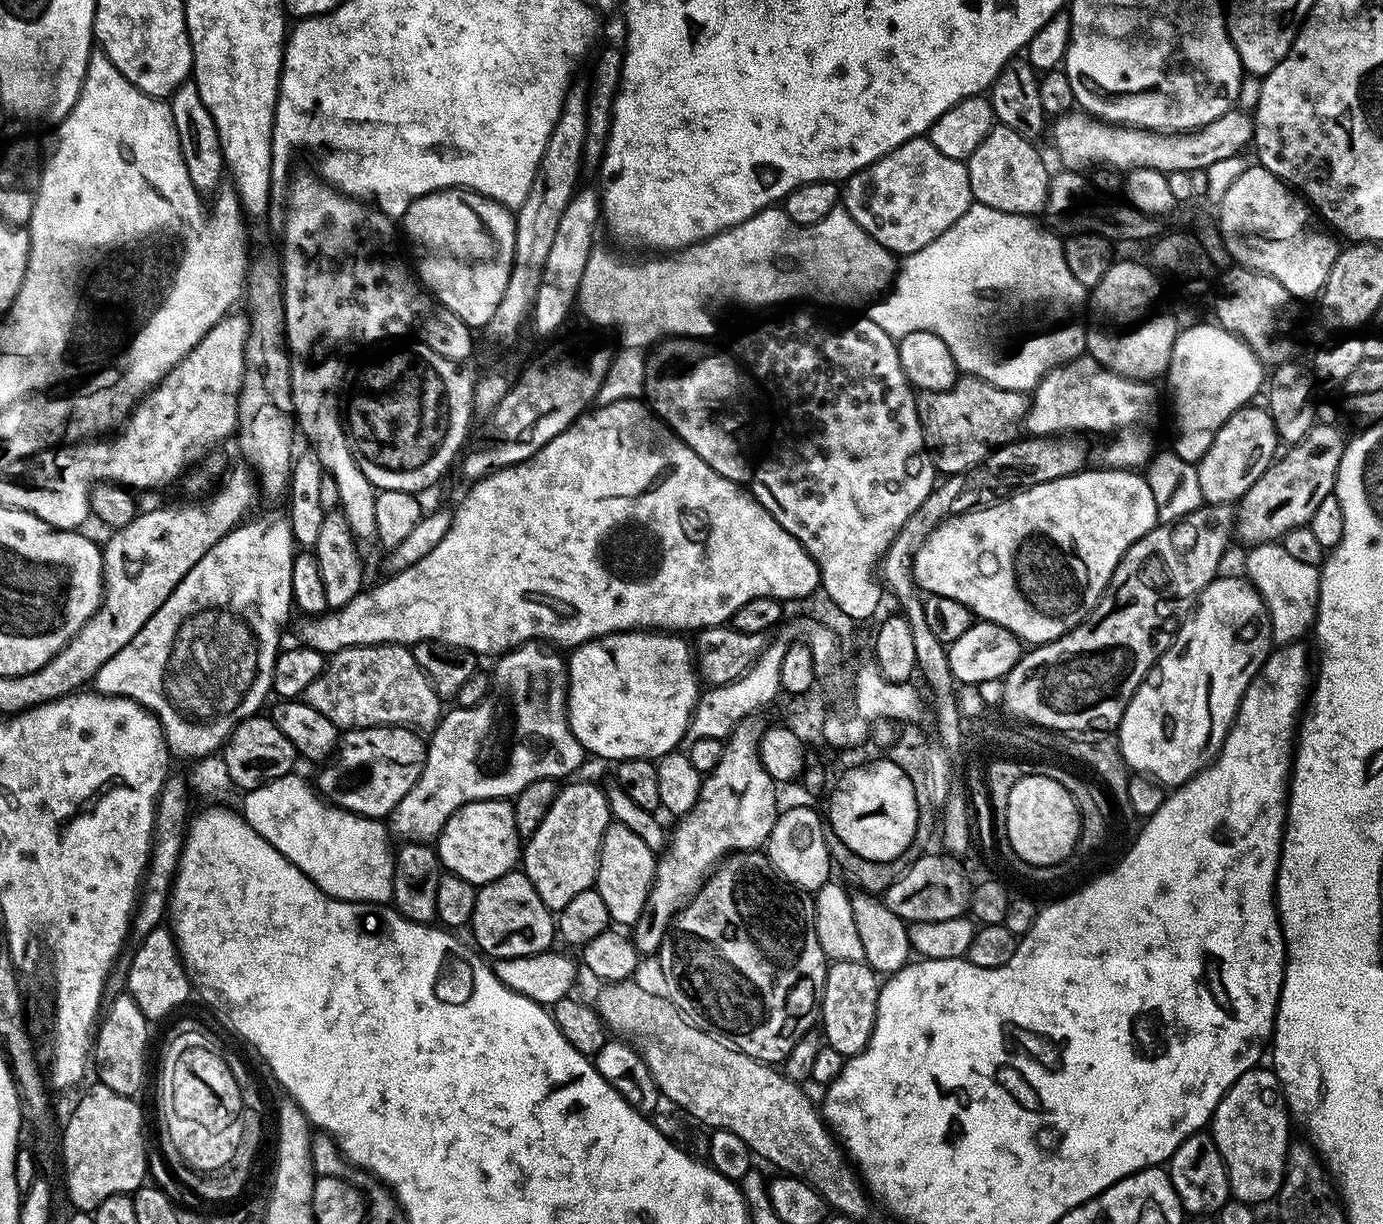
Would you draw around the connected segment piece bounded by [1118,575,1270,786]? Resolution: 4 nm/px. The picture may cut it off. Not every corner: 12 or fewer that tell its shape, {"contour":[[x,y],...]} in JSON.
{"contour":[[1212,580],[1130,698],[1121,761],[1215,760],[1270,655],[1259,592]]}

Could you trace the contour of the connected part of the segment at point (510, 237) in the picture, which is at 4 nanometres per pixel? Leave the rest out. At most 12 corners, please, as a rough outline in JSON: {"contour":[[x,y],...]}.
{"contour":[[476,192],[411,201],[414,275],[468,328],[502,306],[515,215]]}

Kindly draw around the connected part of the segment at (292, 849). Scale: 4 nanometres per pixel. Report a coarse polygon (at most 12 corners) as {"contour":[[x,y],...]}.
{"contour":[[297,774],[247,793],[242,815],[327,896],[384,906],[385,821]]}

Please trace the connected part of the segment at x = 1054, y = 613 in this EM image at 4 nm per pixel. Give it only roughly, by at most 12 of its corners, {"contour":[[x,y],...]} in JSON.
{"contour":[[1132,470],[949,516],[912,560],[1025,645],[1096,609],[1157,527]]}

